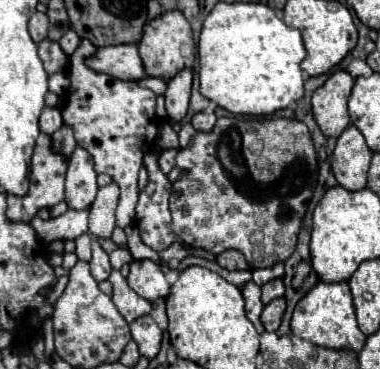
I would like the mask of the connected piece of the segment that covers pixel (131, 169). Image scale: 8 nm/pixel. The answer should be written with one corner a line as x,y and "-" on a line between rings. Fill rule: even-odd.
84,38
76,52
70,56
70,88
62,118
64,124
72,128
78,146
90,154
96,174
108,174
120,186
116,224
120,228
126,228
134,220
134,208
138,202
138,170
144,160
144,150
148,152
156,144
154,138
160,126
154,112
156,94
148,88
138,86
136,82
124,82
88,68
84,60
94,52
96,46

